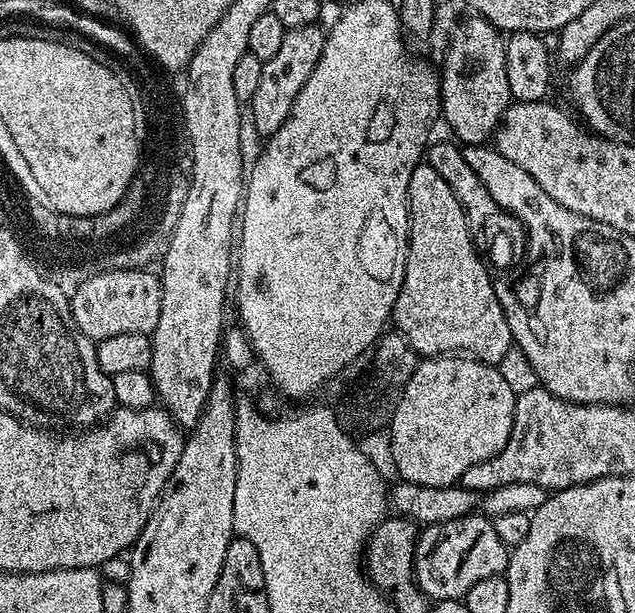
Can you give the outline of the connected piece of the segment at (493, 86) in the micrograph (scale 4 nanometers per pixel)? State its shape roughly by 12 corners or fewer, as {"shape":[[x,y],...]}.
{"shape":[[453,30],[441,113],[458,143],[496,135],[511,104],[502,31]]}

